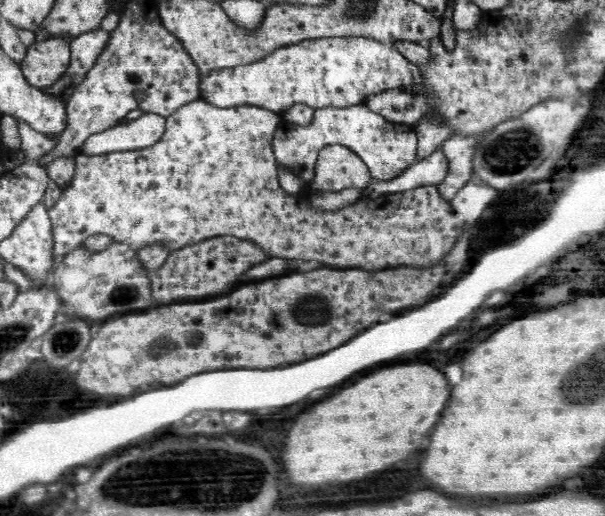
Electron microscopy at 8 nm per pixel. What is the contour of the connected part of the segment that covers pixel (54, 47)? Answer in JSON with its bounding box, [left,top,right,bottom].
[20,37,71,89]

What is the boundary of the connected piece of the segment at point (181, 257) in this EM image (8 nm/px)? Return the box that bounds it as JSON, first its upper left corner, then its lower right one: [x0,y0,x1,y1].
[148,236,269,304]

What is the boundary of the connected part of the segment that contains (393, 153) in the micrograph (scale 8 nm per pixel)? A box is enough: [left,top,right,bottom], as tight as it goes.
[274,104,417,182]

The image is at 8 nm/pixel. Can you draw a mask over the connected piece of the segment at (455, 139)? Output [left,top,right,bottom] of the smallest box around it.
[436,134,484,201]

